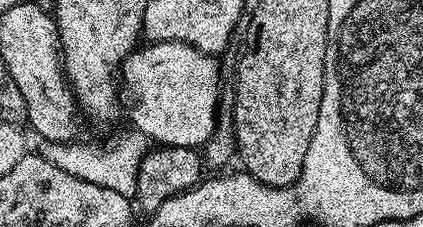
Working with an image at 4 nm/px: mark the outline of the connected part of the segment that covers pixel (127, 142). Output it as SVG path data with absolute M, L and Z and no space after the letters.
M29 128L25 132L28 152L36 153L40 158L46 159L56 167L67 171L76 178L96 183L102 187L109 187L120 195L133 198L137 191L137 175L142 159L151 152L152 142L148 135L133 129L126 129L114 136L106 147L94 149L82 141L59 142L48 140L39 135L38 131Z

